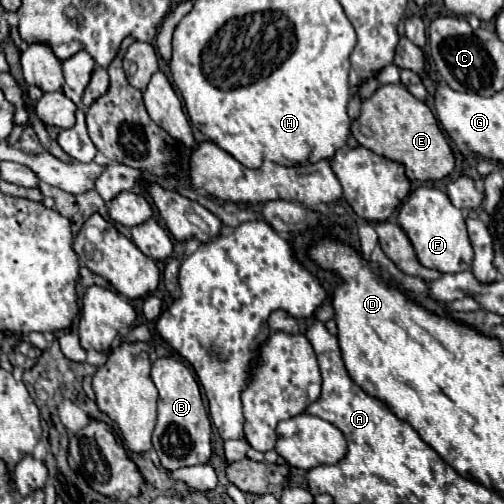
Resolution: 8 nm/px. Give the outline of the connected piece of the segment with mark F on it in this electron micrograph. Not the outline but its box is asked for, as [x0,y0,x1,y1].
[398,186,472,274]

